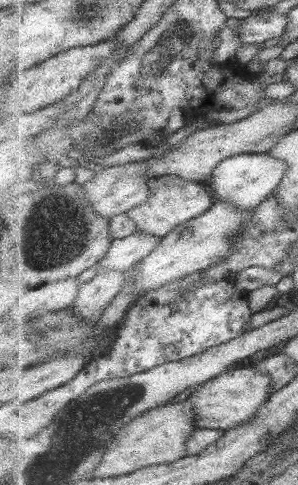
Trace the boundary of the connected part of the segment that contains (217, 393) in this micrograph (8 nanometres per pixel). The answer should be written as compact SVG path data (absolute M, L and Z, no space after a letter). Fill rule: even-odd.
M239 366L203 383L187 401L195 404L195 408L198 409L199 429L211 428L227 432L246 424L249 420L254 420L254 417L262 412L263 405L271 401L273 394L275 394L275 380L267 372L259 372L254 367Z

